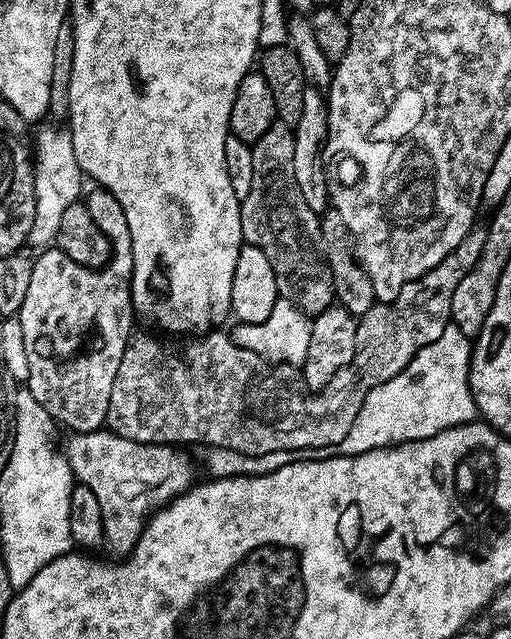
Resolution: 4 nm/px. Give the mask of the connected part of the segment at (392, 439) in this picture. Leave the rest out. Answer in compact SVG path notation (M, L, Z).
M450 325L443 328L442 334L439 335L439 340L431 340L431 344L427 344L427 348L423 348L416 354L416 356L409 361L407 368L403 368L403 372L399 372L395 376L391 376L391 380L387 380L383 384L379 384L375 388L371 388L371 392L365 398L365 406L359 408L359 412L355 416L355 420L351 424L351 428L347 432L347 436L343 436L343 440L339 440L339 444L334 446L324 446L323 448L307 448L306 450L284 450L283 452L267 452L266 454L240 454L231 448L223 448L222 446L206 446L203 453L205 453L205 466L209 469L207 472L209 478L234 478L235 476L259 476L260 474L270 474L275 472L275 468L283 468L283 464L291 464L292 462L302 462L303 460L323 460L324 458L351 458L354 454L362 454L368 450L378 450L384 446L397 446L400 442L418 442L424 438L434 438L439 432L443 432L452 426L462 426L468 422L474 421L478 417L477 405L473 399L473 393L469 387L469 365L471 364L471 356L473 355L472 341L464 334L459 332L459 328L455 325Z

